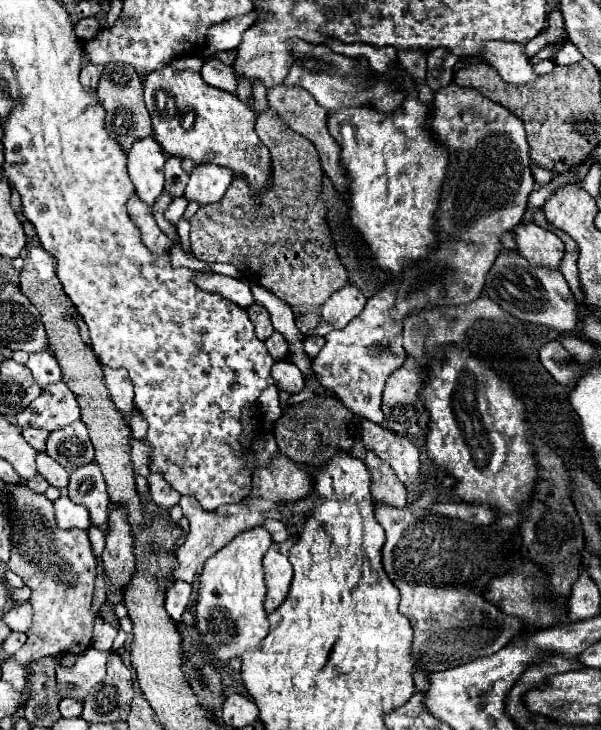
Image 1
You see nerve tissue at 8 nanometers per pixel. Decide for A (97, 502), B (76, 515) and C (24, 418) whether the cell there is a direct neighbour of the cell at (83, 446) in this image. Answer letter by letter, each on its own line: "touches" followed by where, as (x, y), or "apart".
A: touches (82, 466)
B: apart
C: touches (64, 426)

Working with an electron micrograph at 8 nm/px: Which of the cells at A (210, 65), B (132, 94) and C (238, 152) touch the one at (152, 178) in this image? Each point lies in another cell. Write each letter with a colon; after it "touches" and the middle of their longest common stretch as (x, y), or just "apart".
A: apart
B: touches (138, 138)
C: touches (157, 142)

